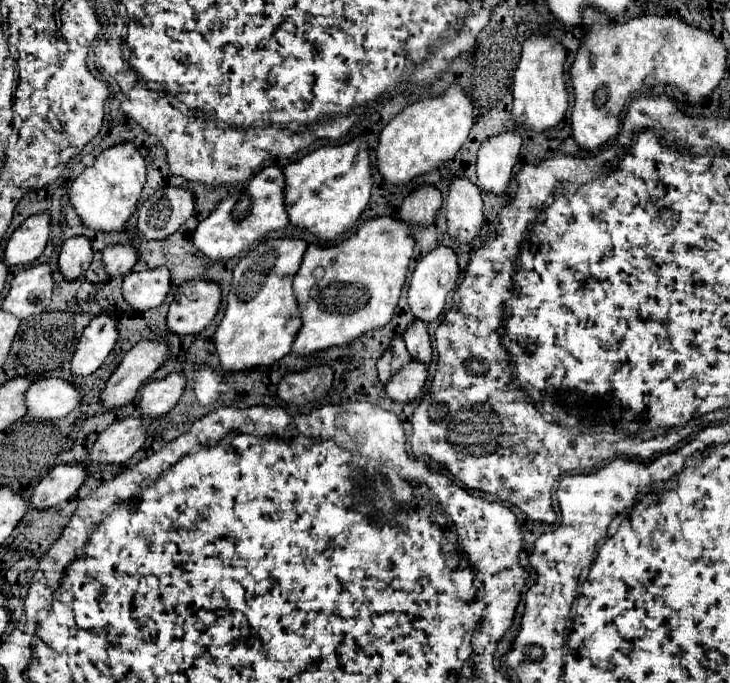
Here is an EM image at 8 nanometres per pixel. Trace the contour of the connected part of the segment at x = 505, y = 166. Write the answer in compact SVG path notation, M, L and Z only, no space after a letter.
M501 132L485 140L485 144L481 144L477 154L477 178L479 186L485 192L493 194L505 192L513 174L513 166L519 160L519 150L521 150L519 132Z

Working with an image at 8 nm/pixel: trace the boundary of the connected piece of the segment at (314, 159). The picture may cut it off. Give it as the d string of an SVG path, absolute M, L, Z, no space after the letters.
M353 136L341 146L321 146L301 160L283 168L285 172L285 200L293 226L305 228L311 234L333 240L355 226L361 212L367 208L371 196L371 160L367 136Z

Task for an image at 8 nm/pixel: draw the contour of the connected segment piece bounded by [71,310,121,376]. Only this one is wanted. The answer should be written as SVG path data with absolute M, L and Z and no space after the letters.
M119 310L101 312L83 330L83 336L77 344L75 356L71 360L71 370L75 376L93 374L103 364L107 354L113 350L113 346L117 342L119 314L121 314Z

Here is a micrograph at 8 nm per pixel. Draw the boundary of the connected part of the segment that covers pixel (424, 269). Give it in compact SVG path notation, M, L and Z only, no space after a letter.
M437 246L433 252L423 256L417 262L413 276L411 276L411 282L409 282L409 308L411 308L413 316L423 322L437 320L445 308L449 290L453 290L457 286L457 278L459 278L457 256L449 246Z

